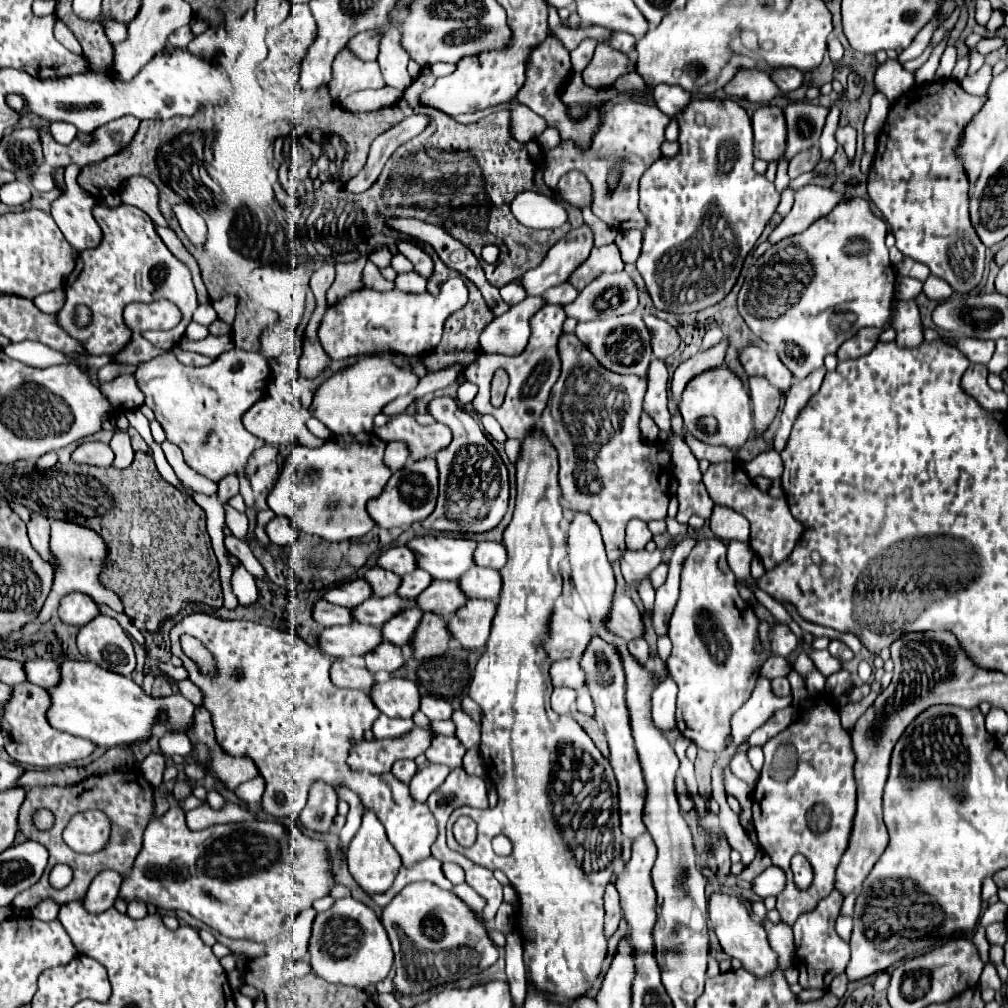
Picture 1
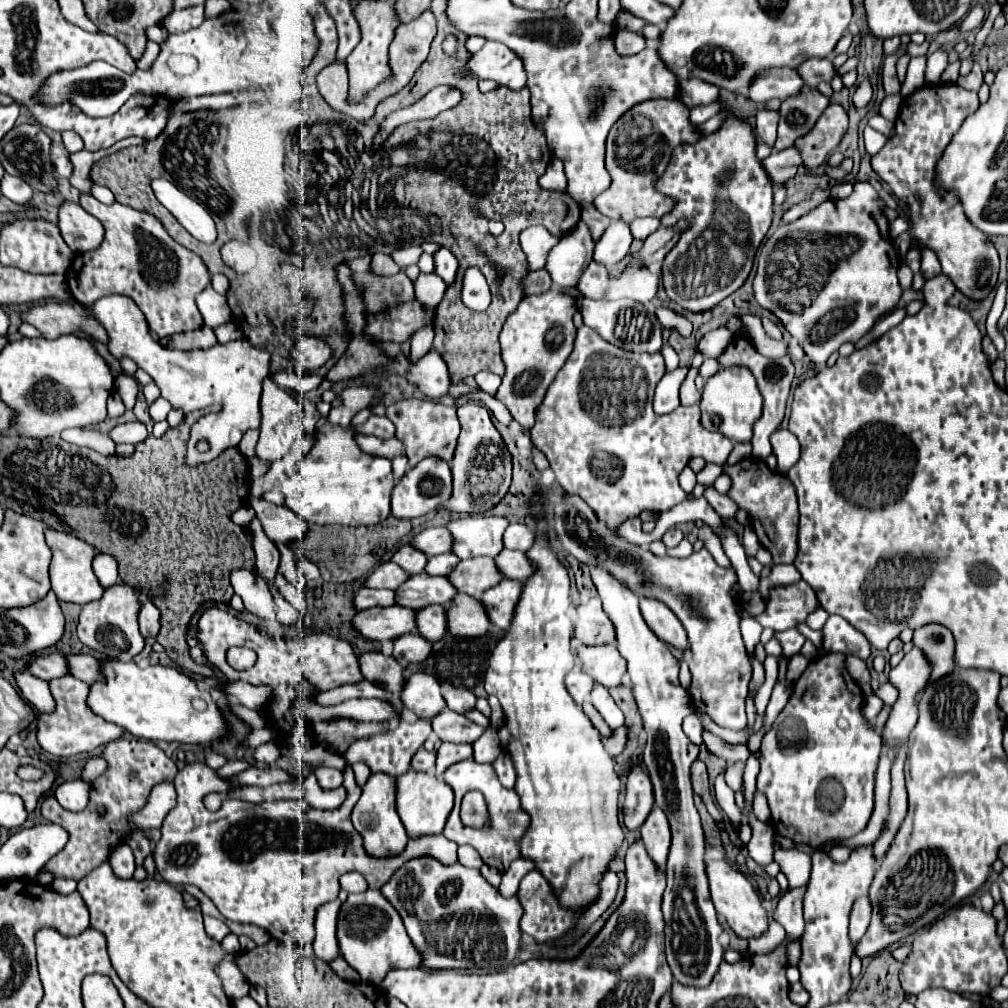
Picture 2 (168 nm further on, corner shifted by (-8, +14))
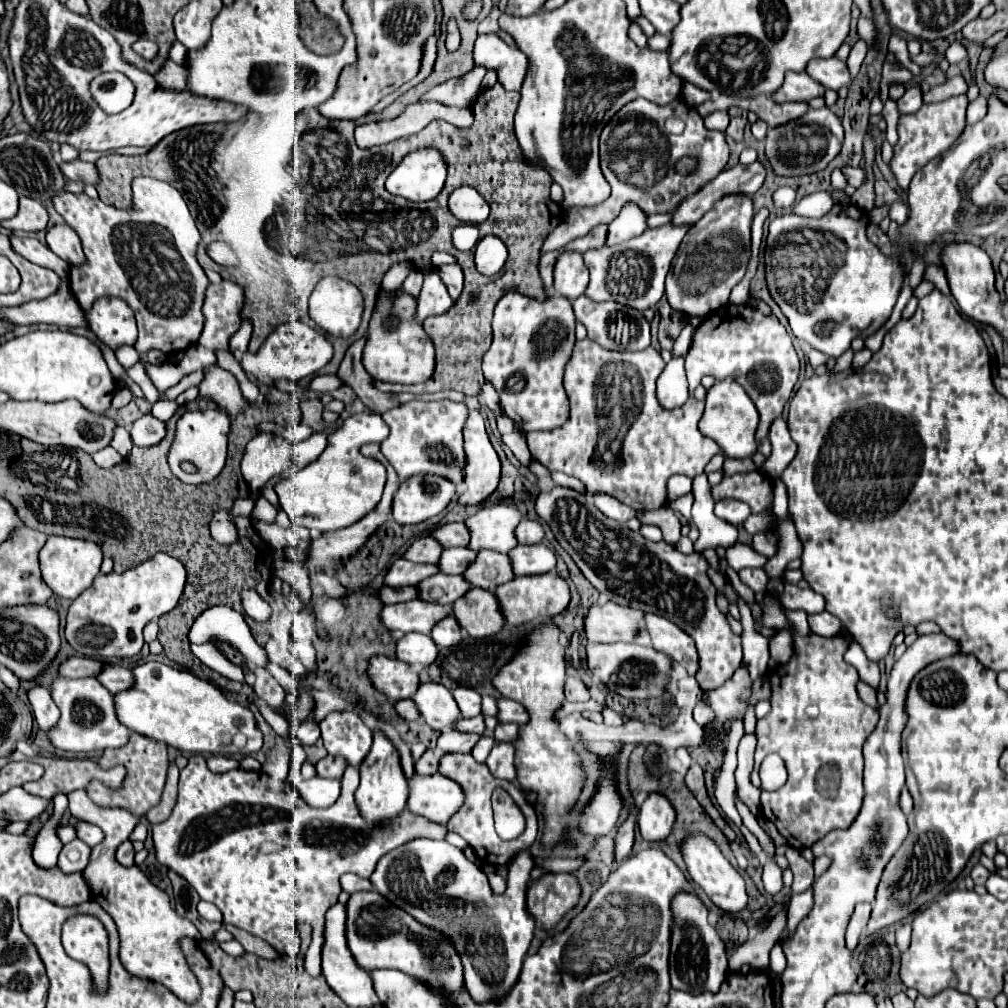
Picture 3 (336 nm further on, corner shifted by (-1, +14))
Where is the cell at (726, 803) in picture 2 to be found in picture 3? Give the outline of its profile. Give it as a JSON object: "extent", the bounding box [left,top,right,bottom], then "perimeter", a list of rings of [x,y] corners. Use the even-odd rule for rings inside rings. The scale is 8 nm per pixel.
{"extent":[738,596,768,681],"perimeter":[[[738,596],[738,610],[742,616],[742,646],[744,646],[744,666],[750,670],[752,681],[766,674],[768,668],[768,638],[762,636],[752,620],[748,604]]]}

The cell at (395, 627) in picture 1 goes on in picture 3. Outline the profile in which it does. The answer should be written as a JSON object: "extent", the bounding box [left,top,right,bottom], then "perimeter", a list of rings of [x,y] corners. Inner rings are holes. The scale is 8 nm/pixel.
{"extent":[432,616,462,648],"perimeter":[[[448,616],[434,626],[432,638],[440,648],[452,648],[462,642],[462,628],[454,616]]]}

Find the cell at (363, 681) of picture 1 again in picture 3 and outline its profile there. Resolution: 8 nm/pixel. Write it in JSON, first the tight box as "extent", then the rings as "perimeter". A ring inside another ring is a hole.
{"extent":[368,656,420,702],"perimeter":[[[374,656],[370,660],[368,676],[372,678],[374,686],[390,698],[390,702],[410,698],[420,686],[420,676],[412,672],[406,662],[386,656]]]}

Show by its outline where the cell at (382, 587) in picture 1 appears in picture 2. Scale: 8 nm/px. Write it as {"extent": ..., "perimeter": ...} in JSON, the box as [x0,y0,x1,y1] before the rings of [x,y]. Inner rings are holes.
{"extent":[391,546,427,574],"perimeter":[[[401,546],[393,556],[391,562],[395,562],[397,566],[403,566],[403,570],[407,574],[421,574],[427,562],[427,556],[421,554],[419,550],[411,548],[411,546]]]}

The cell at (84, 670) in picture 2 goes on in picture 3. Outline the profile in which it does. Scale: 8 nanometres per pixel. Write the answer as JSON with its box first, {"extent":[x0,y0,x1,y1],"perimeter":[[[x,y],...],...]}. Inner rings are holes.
{"extent":[98,666,134,694],"perimeter":[[[106,666],[102,670],[102,674],[98,676],[98,680],[114,694],[118,692],[124,692],[124,690],[130,690],[134,686],[134,674],[130,668],[124,668],[124,666]]]}

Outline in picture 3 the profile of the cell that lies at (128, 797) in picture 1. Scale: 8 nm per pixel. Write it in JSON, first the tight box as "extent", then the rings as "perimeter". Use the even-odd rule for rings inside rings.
{"extent":[90,734,168,814],"perimeter":[[[130,734],[130,742],[116,750],[104,750],[102,758],[98,760],[100,768],[112,768],[112,766],[126,766],[128,774],[120,790],[110,790],[102,786],[98,780],[90,786],[90,798],[96,806],[110,806],[110,808],[124,808],[130,814],[146,814],[152,806],[160,802],[162,788],[166,782],[166,770],[168,770],[168,754],[166,744],[154,742],[154,738],[146,738],[142,734]]]}

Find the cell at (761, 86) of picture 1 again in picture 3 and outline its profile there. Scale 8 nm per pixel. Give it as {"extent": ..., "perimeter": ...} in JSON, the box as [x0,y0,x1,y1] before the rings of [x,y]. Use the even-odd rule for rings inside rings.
{"extent":[772,72,826,102],"perimeter":[[[788,72],[782,88],[772,96],[774,102],[808,102],[812,98],[824,96],[826,88],[812,80],[806,72]]]}

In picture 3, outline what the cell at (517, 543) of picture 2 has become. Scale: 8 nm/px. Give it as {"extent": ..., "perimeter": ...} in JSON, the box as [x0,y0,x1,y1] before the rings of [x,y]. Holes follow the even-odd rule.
{"extent":[516,520,544,544],"perimeter":[[[522,520],[516,528],[516,538],[520,544],[538,544],[544,538],[544,528],[536,520]]]}

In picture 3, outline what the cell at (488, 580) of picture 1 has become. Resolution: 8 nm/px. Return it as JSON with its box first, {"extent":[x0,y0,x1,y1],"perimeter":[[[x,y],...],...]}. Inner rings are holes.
{"extent":[510,544,556,574],"perimeter":[[[532,544],[532,546],[516,546],[510,550],[514,574],[544,574],[556,568],[556,554],[544,546],[544,544]]]}

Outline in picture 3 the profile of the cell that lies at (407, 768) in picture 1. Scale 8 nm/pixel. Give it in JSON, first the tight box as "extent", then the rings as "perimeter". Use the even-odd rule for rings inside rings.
{"extent":[416,750,438,774],"perimeter":[[[426,750],[424,756],[416,762],[416,772],[418,774],[434,774],[438,772],[438,754],[432,750]]]}

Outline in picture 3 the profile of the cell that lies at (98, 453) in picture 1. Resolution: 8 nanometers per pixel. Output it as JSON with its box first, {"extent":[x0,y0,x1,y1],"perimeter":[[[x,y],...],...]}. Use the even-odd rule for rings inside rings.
{"extent":[130,414,166,446],"perimeter":[[[146,414],[134,422],[130,436],[136,446],[154,446],[162,442],[162,436],[166,436],[166,422],[154,418],[152,414]]]}

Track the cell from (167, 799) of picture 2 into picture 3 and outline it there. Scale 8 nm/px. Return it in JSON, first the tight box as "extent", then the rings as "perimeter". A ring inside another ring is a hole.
{"extent":[68,790,200,1002],"perimeter":[[[74,790],[68,794],[70,812],[72,816],[78,816],[80,820],[96,824],[104,832],[104,840],[92,848],[90,864],[84,870],[84,876],[88,880],[92,898],[100,902],[100,906],[114,918],[118,932],[120,932],[120,958],[126,970],[140,978],[156,980],[164,986],[168,986],[178,998],[186,1002],[194,1002],[200,996],[198,980],[194,978],[192,970],[188,968],[180,948],[178,940],[182,936],[190,936],[194,940],[200,940],[198,928],[176,914],[176,910],[170,906],[170,898],[164,890],[154,886],[140,868],[124,868],[116,860],[116,850],[122,842],[128,840],[134,826],[140,822],[140,818],[128,814],[126,810],[118,808],[100,808],[96,806],[84,790]],[[168,974],[168,978],[164,978]]]}

